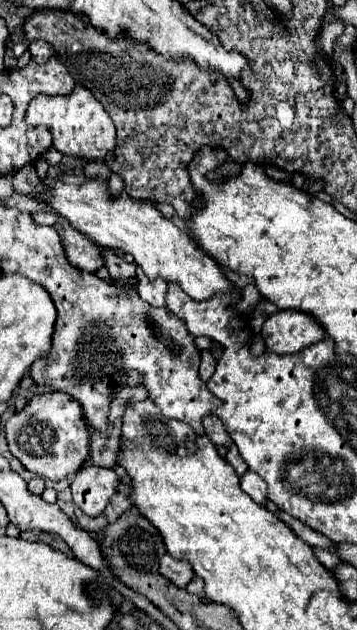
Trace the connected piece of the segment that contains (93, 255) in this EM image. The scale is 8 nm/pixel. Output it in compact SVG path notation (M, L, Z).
M41 211L41 213L33 213L33 219L41 225L51 225L57 229L65 255L73 267L89 273L97 273L101 267L105 267L101 249L95 243L91 243L85 235L71 229L71 225L61 215L53 211Z

